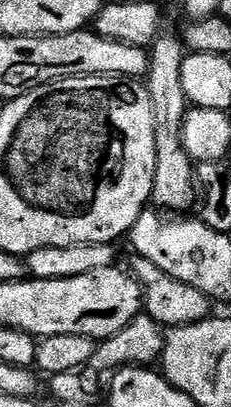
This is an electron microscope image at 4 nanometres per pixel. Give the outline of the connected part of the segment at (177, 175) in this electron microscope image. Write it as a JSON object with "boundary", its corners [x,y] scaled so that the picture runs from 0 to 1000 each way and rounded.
{"boundary":[[[697,76],[654,101],[641,133],[641,182],[632,204],[649,251],[667,270],[667,310],[675,312],[675,425],[662,428],[658,482],[680,514],[727,511],[753,526],[805,526],[827,509],[853,504],[857,472],[840,459],[840,398],[805,378],[788,349],[788,310],[797,283],[818,270],[805,221],[788,221],[788,162],[805,135],[805,111],[775,86]]]}

